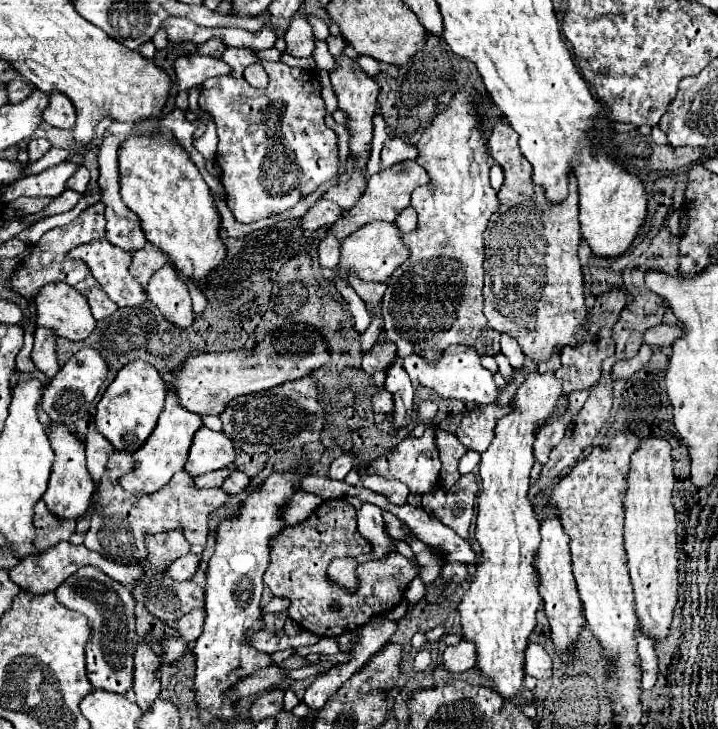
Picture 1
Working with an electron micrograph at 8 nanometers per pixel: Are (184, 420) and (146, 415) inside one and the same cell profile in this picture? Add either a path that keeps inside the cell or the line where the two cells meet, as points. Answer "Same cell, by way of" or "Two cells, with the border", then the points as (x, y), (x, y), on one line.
Two cells, with the border (131, 454), (148, 440), (152, 431), (156, 428), (158, 417), (164, 410), (167, 392)

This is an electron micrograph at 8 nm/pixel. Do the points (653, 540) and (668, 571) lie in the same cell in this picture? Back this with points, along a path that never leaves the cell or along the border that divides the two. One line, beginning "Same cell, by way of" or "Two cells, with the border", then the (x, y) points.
Same cell, by way of (662, 551)

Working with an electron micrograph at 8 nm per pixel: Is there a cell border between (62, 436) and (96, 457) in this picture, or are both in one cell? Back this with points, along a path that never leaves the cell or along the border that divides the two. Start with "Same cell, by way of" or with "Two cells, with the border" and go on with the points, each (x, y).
Two cells, with the border (83, 439), (85, 445), (85, 458), (87, 461), (87, 470), (88, 473), (90, 473), (90, 475), (92, 476), (92, 481), (94, 482), (96, 490)

